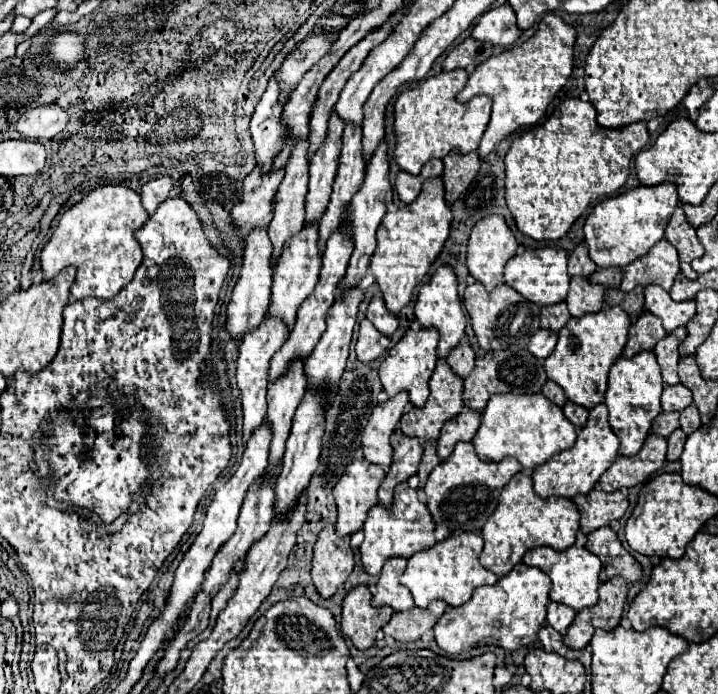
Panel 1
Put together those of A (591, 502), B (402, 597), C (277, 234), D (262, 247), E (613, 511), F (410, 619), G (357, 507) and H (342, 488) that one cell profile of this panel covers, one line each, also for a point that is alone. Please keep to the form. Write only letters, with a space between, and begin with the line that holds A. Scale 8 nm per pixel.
A E
B
C
D
F
G H

